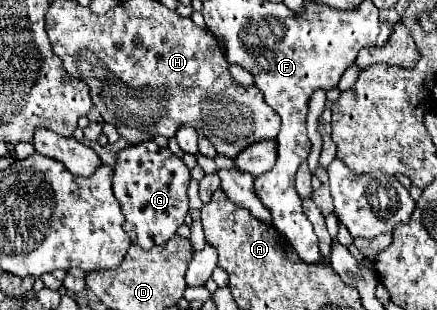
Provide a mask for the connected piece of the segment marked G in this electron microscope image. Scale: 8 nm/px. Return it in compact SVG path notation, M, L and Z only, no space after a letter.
M141 142L119 152L113 190L125 214L123 230L133 244L141 246L143 250L151 250L153 246L165 244L175 236L177 228L189 214L187 186L189 168L169 148L161 148L155 142Z

